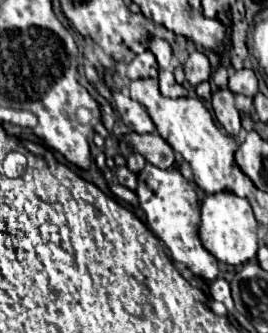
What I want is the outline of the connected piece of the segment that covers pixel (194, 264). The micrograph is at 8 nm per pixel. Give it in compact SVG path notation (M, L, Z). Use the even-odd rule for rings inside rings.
M151 163L137 175L137 197L143 213L147 215L147 225L165 243L173 261L183 263L195 277L213 281L219 273L217 259L203 247L197 227L199 227L199 201L193 185L179 173L179 169L159 169Z

